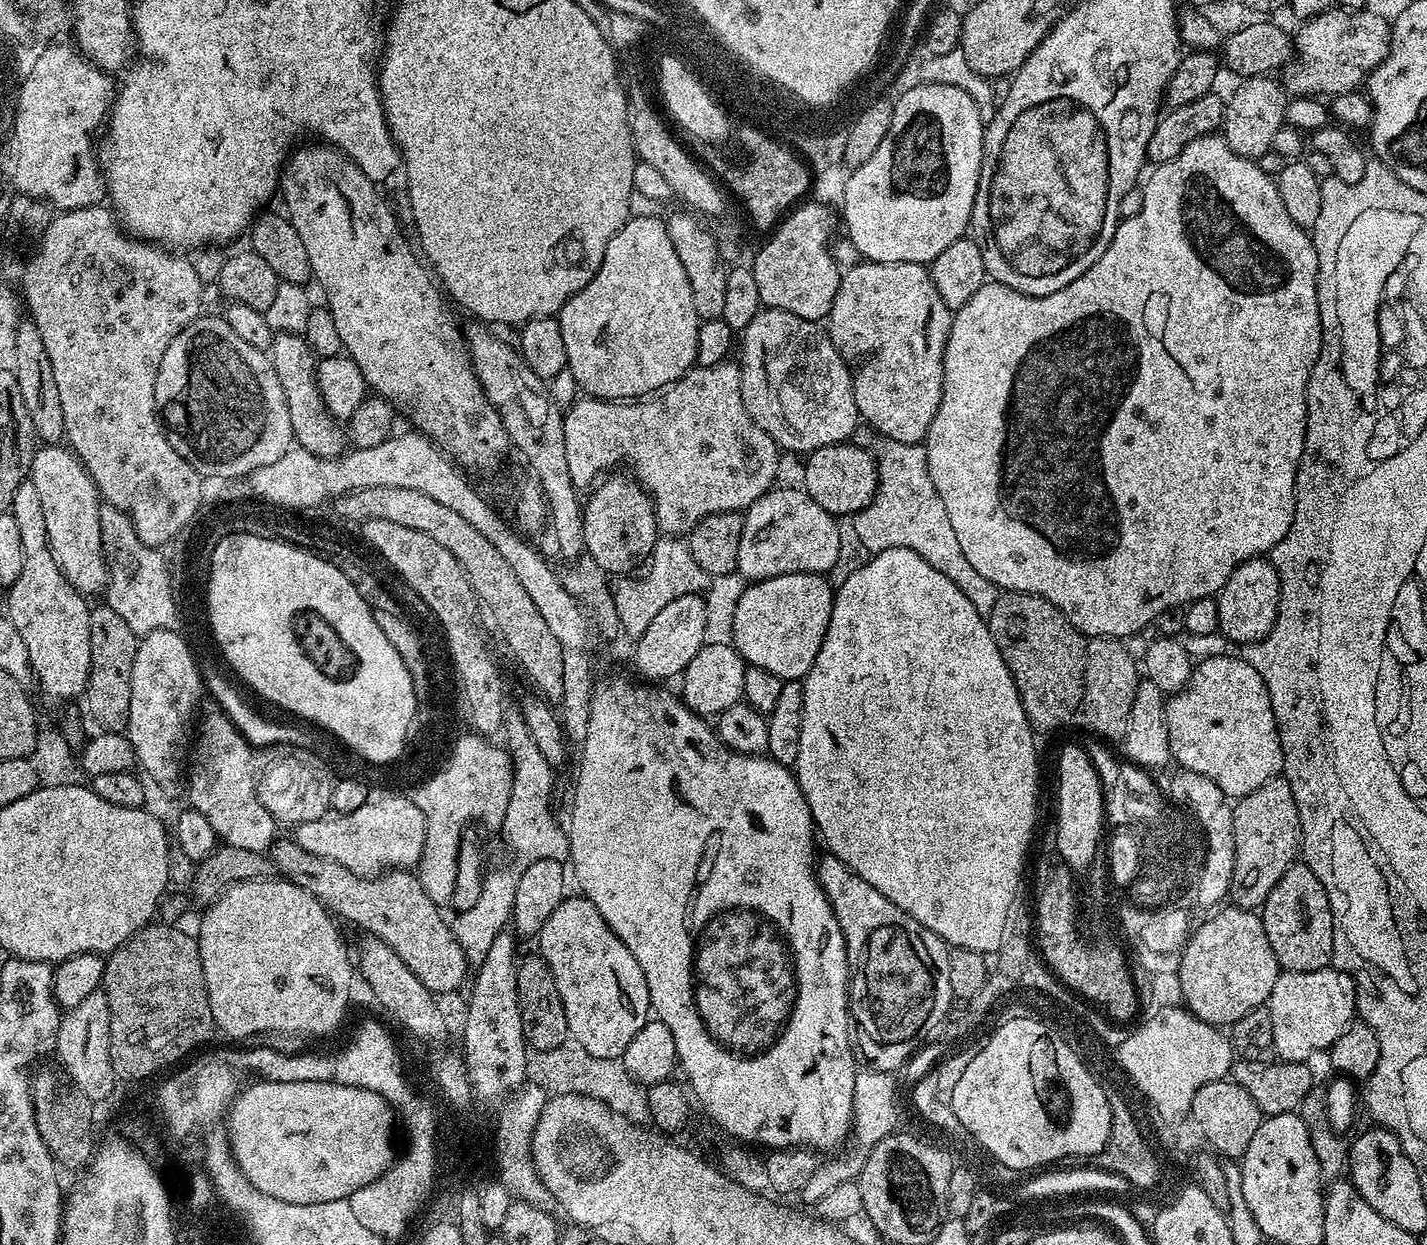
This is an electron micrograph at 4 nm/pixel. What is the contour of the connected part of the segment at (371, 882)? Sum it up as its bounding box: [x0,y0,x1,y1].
[270,838,470,994]

